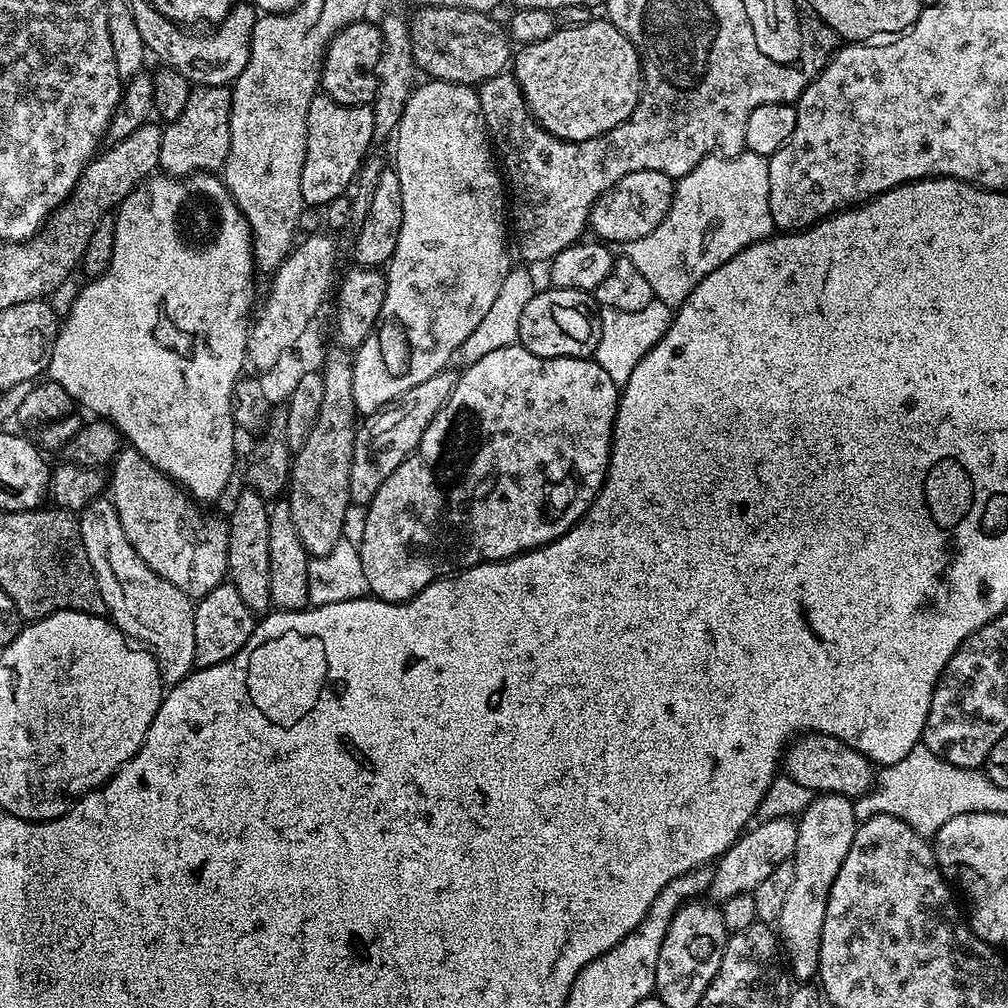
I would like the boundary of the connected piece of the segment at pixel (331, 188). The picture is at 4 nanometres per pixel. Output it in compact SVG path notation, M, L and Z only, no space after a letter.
M318 94L310 102L308 121L306 122L306 158L302 166L302 198L305 205L320 204L326 206L334 198L345 195L351 179L360 168L372 147L376 136L374 130L374 114L371 107L363 104L340 104L331 100L327 94Z

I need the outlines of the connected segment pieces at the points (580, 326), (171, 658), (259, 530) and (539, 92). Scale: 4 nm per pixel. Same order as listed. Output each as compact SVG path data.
M553 286L537 291L526 307L522 309L522 318L518 318L519 343L530 354L538 354L542 358L566 358L567 356L591 357L598 346L598 338L602 334L600 308L595 299L582 289L560 289Z
M100 494L90 500L78 512L80 522L80 537L82 546L86 546L86 558L90 558L90 566L96 575L98 590L102 590L102 598L108 607L107 615L113 624L133 641L139 642L143 647L151 650L160 667L160 673L165 685L171 686L182 682L193 671L196 659L194 658L194 614L196 609L193 601L178 586L166 582L130 546L130 538L126 538L126 530L122 530L122 522L118 518L118 510L112 505L107 495Z
M241 487L232 504L232 513L226 516L228 525L228 570L230 582L238 590L253 614L264 614L272 608L270 598L270 522L269 501L250 487Z
M592 18L584 25L557 27L550 38L523 45L515 53L514 68L515 64L514 75L528 101L529 112L535 116L540 127L559 140L580 144L584 140L604 136L611 128L630 118L640 97L640 56L630 38L626 38L626 34L622 34L622 30L614 27L607 18Z

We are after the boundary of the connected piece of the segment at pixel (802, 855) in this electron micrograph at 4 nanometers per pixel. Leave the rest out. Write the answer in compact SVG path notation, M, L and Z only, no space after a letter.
M836 793L817 795L815 800L799 815L798 842L795 844L794 883L789 897L776 923L783 949L792 950L791 975L800 982L811 981L820 967L822 926L825 925L826 902L830 887L846 860L858 827L853 799Z

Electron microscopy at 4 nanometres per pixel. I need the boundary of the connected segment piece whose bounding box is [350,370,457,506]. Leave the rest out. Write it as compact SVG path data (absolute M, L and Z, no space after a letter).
M452 370L439 372L434 378L427 378L410 390L406 390L396 400L366 416L357 427L354 438L354 458L350 462L350 501L353 505L371 504L374 494L382 490L382 482L402 466L404 459L416 451L422 442L422 434L450 398L456 385L457 373Z

